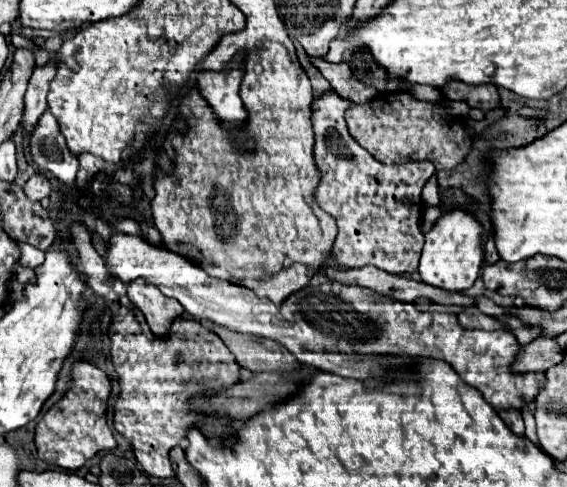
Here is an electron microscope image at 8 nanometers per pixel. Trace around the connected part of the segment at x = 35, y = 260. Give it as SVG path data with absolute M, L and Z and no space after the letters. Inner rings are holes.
M17 241L17 247L19 247L19 251L21 251L21 265L35 269L35 267L39 267L39 265L43 263L45 253L39 251L37 247L33 247L33 245L29 245L29 243L21 243L21 241Z

